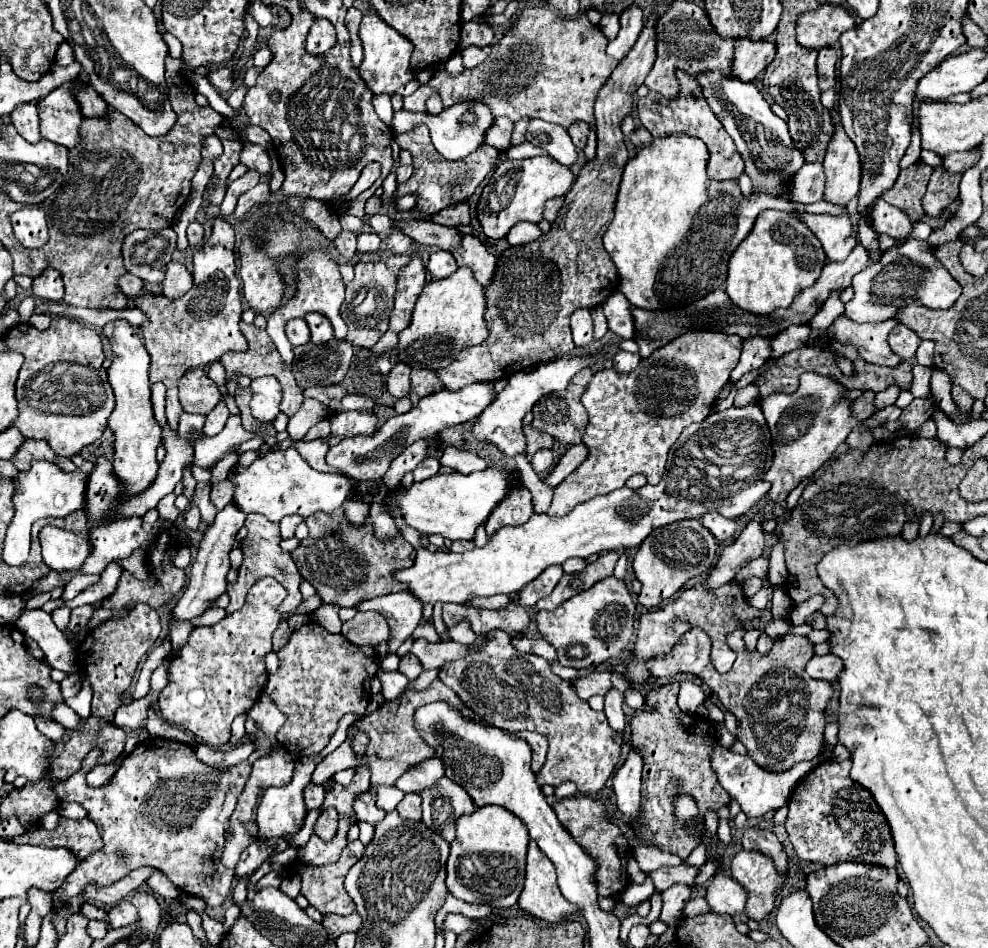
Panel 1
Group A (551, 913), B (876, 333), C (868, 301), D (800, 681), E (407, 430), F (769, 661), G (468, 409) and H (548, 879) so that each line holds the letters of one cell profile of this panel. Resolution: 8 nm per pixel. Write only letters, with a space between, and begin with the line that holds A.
A H
B
C
D F
E G

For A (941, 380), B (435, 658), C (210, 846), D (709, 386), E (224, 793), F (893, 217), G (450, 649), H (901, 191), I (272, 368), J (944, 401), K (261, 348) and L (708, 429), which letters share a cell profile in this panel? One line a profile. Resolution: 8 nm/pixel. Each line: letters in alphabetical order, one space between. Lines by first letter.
A J
B G
C E
D
F
H
I K
L

